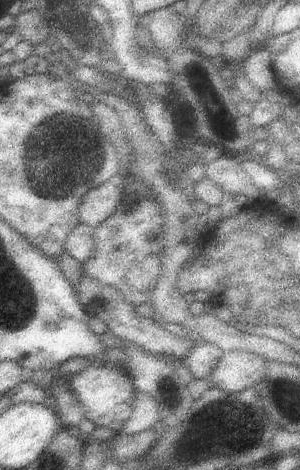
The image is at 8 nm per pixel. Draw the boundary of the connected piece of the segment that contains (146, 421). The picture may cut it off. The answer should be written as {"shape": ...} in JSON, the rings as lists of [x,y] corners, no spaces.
{"shape":[[[135,392],[134,401],[132,402],[132,412],[126,418],[121,432],[126,436],[134,436],[138,432],[148,430],[158,423],[158,404],[152,396],[144,392]]]}

